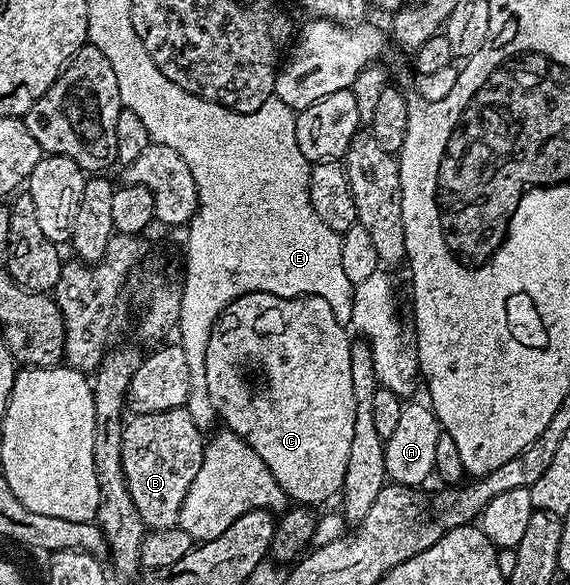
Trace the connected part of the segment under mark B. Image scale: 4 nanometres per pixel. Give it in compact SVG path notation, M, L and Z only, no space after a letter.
M184 406L148 414L134 414L125 421L122 429L124 478L128 482L128 494L132 494L132 502L136 504L136 510L147 529L173 528L177 525L178 511L180 506L184 506L184 494L188 494L188 486L192 486L200 470L203 447L203 429L192 422L192 414L188 414Z

